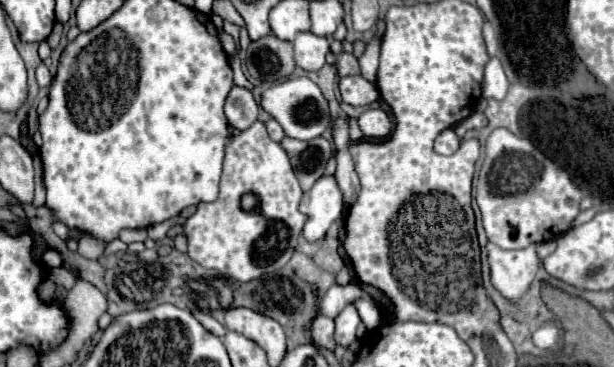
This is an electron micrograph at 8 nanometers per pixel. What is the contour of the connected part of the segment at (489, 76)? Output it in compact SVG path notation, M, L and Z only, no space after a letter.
M492 58L486 64L486 74L484 74L484 82L482 82L482 92L484 94L496 94L496 100L502 100L508 92L508 78L504 74L502 62L498 58Z

